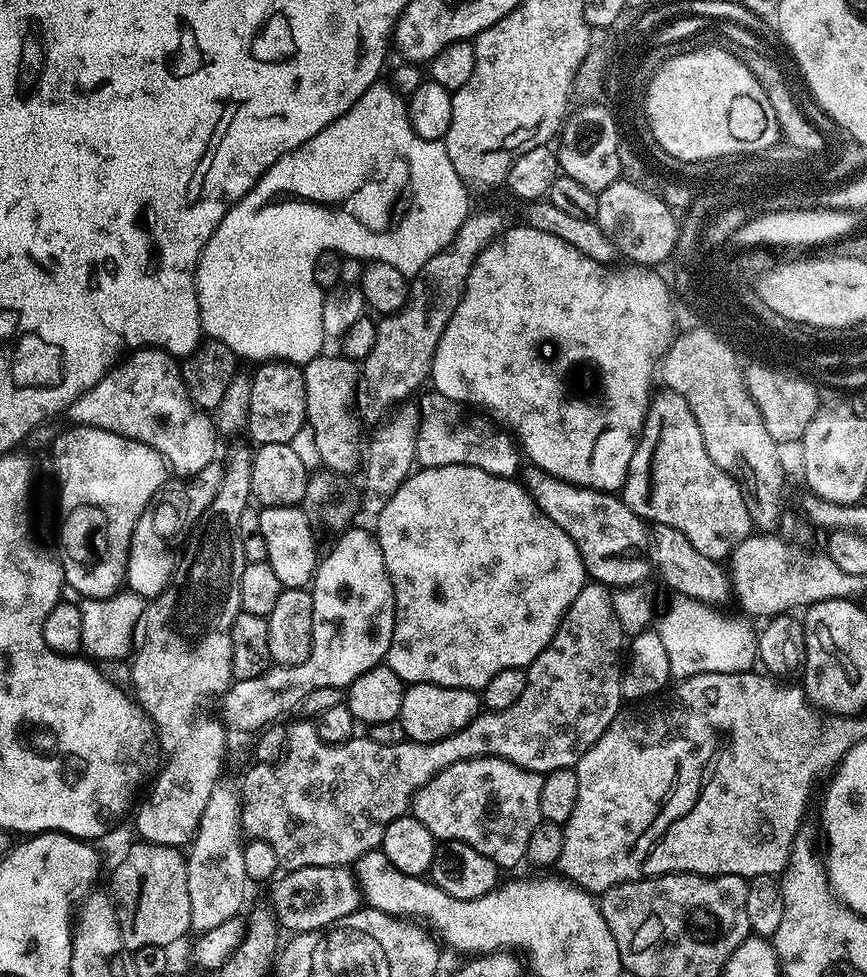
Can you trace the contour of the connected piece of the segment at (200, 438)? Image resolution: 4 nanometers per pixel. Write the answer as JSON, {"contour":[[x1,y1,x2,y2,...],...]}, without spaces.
{"contour":[[138,348,131,353,132,356,128,361,125,359,123,362,117,363,115,366,108,369,108,373,99,380,89,392,84,392,76,399,69,408,66,410,66,416,72,419,71,423,76,426,95,426,102,430,110,430,114,434,122,434,126,438,131,440,137,440,143,444,149,444,154,450,158,450,164,455,164,459,167,460,169,469,173,473,176,472,182,478,189,478,198,474,198,470,202,470,202,466,210,466,210,462,217,459,218,452,216,453,216,440,218,441,218,433,213,420,213,417,209,415,205,409,198,408,196,404,190,398,190,394,186,390,184,385,184,379,180,376,180,364,177,357,172,356,169,352,163,352,161,348]]}

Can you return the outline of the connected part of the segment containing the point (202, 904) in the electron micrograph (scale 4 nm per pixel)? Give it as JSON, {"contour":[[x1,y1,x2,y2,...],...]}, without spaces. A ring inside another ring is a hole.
{"contour":[[217,786,202,810,200,828,186,852,190,882,191,931,201,934,214,930,226,918,241,915,244,891,250,888,242,863,242,829,240,826,241,797,225,786],[192,848,192,849,191,849]]}

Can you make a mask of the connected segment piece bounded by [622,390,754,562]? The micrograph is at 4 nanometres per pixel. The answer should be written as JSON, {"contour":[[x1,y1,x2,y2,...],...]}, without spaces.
{"contour":[[658,392,648,401,644,425,630,458,622,498,626,506,630,506,630,510,634,510,634,514,638,514,641,520,649,525,670,526,681,534,686,534,686,538,690,538,690,546,694,546,698,554,706,554,706,558,717,562,727,561,732,551,754,532,752,519,746,510,744,492,740,489,738,481,726,474,726,470,714,466,710,454,706,454,702,430,698,430,698,422,694,422,694,414,690,414,686,398,682,398,682,394,677,392]]}

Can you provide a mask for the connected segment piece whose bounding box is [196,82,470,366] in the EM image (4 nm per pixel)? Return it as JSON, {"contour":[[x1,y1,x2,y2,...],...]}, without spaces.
{"contour":[[377,82,369,86,366,94,346,110,334,122,330,122,314,138,302,142,290,154,282,154,274,166,270,166,262,174,262,178,247,192,241,200,233,204,232,209,224,215,222,222,218,222,218,230,210,234,210,242,202,250,196,263,196,297,200,311,200,326,205,337,222,342,230,346,230,350,241,360,256,360,255,362,287,362,297,366,310,363,315,356,325,351,326,337,322,330,322,302,325,289,316,283,314,278,314,262,318,254,323,252,338,252,341,257,357,256,360,262,381,260,394,270,409,278,416,276,430,258,443,252,448,244,458,234,462,222,470,214,468,208,468,192,465,181,454,170,454,162,450,162,450,154,446,154,443,140,427,140,412,129,408,120,408,105,405,97,391,83]]}

